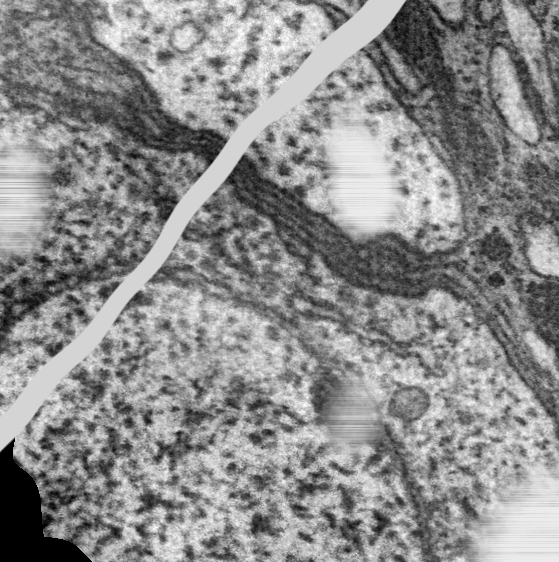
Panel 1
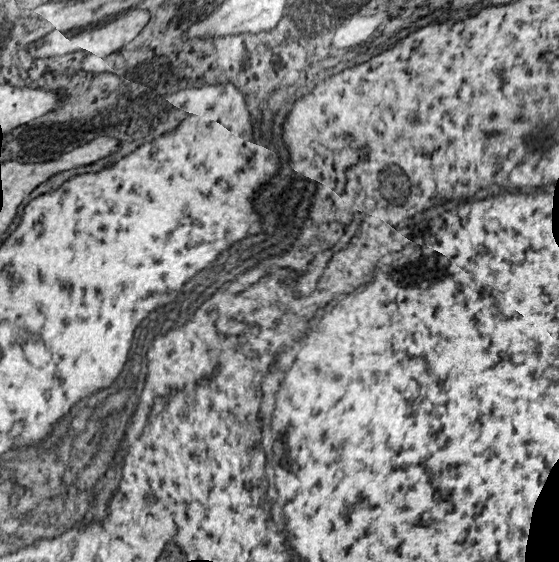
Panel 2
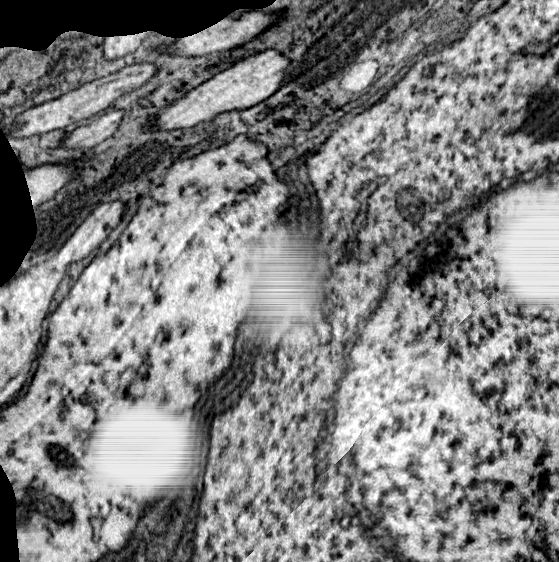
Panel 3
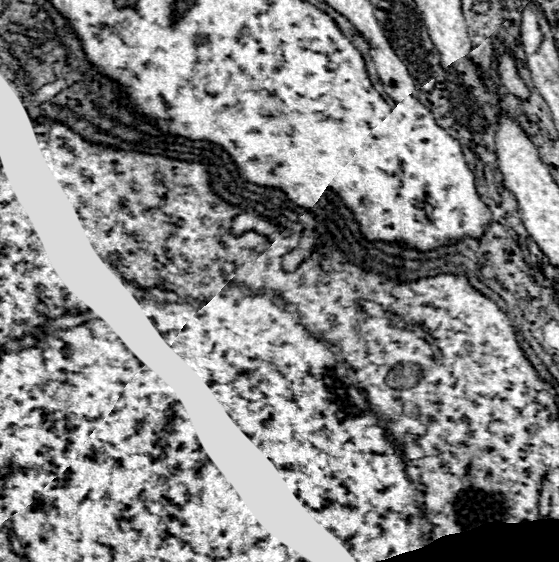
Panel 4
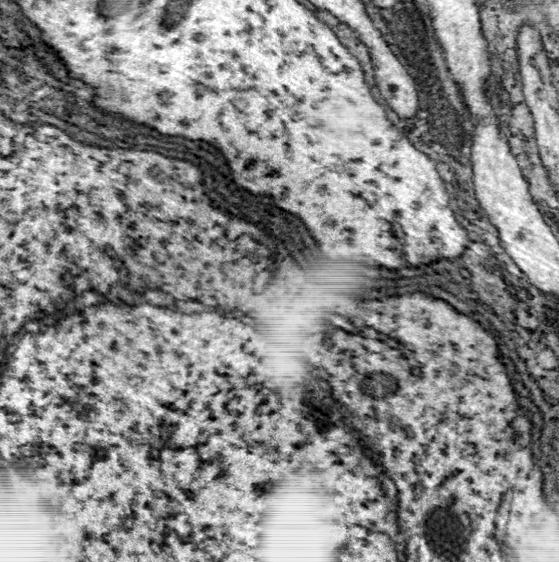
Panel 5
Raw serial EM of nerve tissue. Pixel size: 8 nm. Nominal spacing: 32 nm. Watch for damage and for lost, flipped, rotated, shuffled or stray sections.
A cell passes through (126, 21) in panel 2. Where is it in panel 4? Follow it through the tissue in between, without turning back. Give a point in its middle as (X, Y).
(510, 78)

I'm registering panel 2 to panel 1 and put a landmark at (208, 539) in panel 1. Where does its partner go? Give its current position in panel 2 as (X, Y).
(538, 397)

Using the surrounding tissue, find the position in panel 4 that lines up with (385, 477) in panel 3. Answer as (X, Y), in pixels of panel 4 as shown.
(83, 342)

